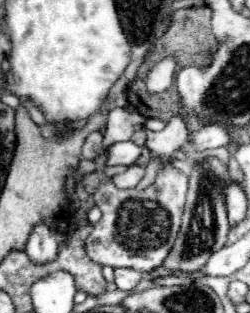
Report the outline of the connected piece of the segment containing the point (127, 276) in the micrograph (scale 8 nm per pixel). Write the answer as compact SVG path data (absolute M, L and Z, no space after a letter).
M117 268L115 270L115 284L123 292L133 292L135 286L141 282L141 278L143 278L143 274L137 270L131 270L131 268Z

